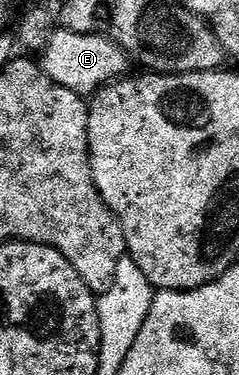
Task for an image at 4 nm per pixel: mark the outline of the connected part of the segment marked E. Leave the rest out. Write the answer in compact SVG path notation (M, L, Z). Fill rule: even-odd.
M59 28L45 45L43 57L46 76L55 80L55 84L63 84L71 92L82 96L92 96L104 86L110 85L111 80L124 79L130 73L130 55L116 40L104 33L80 34Z

